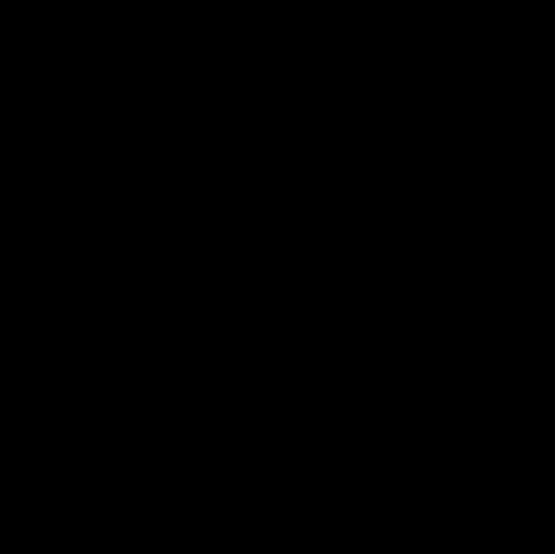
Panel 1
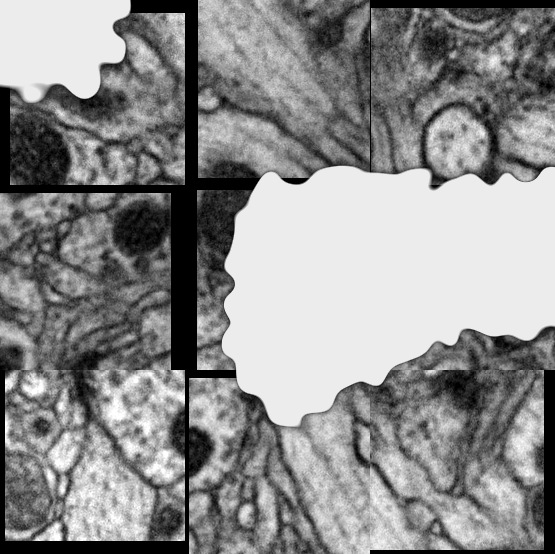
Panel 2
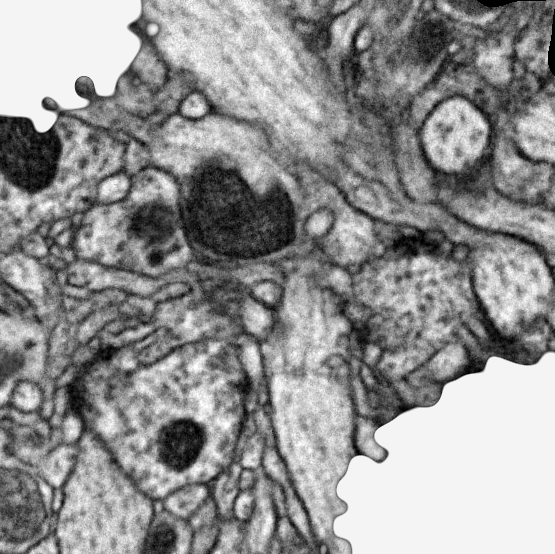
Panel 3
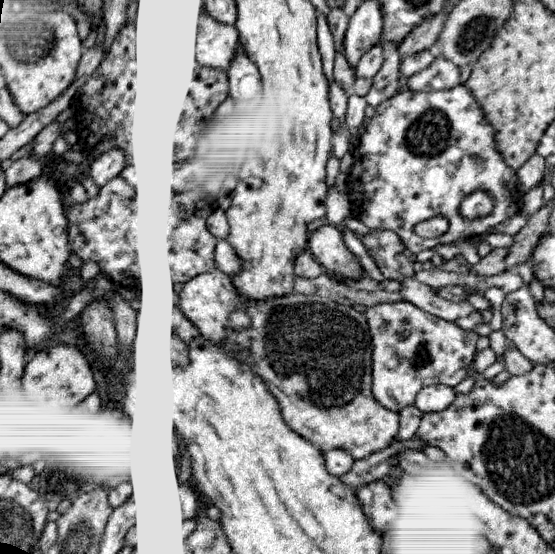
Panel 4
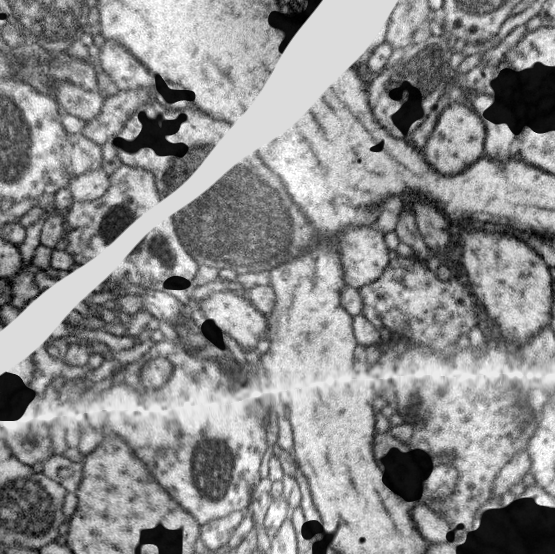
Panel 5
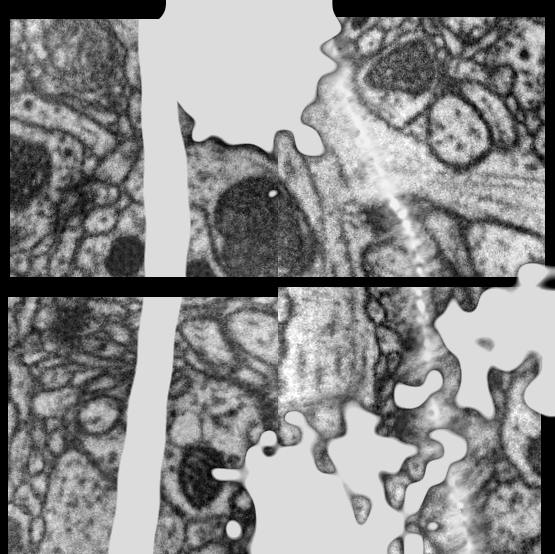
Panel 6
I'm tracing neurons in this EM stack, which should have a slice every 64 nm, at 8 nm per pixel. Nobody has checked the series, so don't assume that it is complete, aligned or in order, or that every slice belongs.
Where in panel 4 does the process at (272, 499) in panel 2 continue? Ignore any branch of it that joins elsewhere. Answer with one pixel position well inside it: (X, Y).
(363, 32)

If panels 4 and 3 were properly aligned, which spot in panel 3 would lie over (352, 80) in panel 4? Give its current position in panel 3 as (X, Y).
(260, 482)

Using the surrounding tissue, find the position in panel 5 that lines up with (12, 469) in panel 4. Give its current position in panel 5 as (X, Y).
(481, 50)

